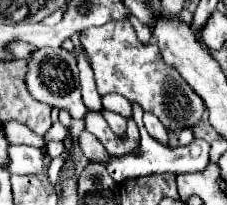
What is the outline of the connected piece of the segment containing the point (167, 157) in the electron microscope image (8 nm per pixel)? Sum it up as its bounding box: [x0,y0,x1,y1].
[103,103,209,182]

